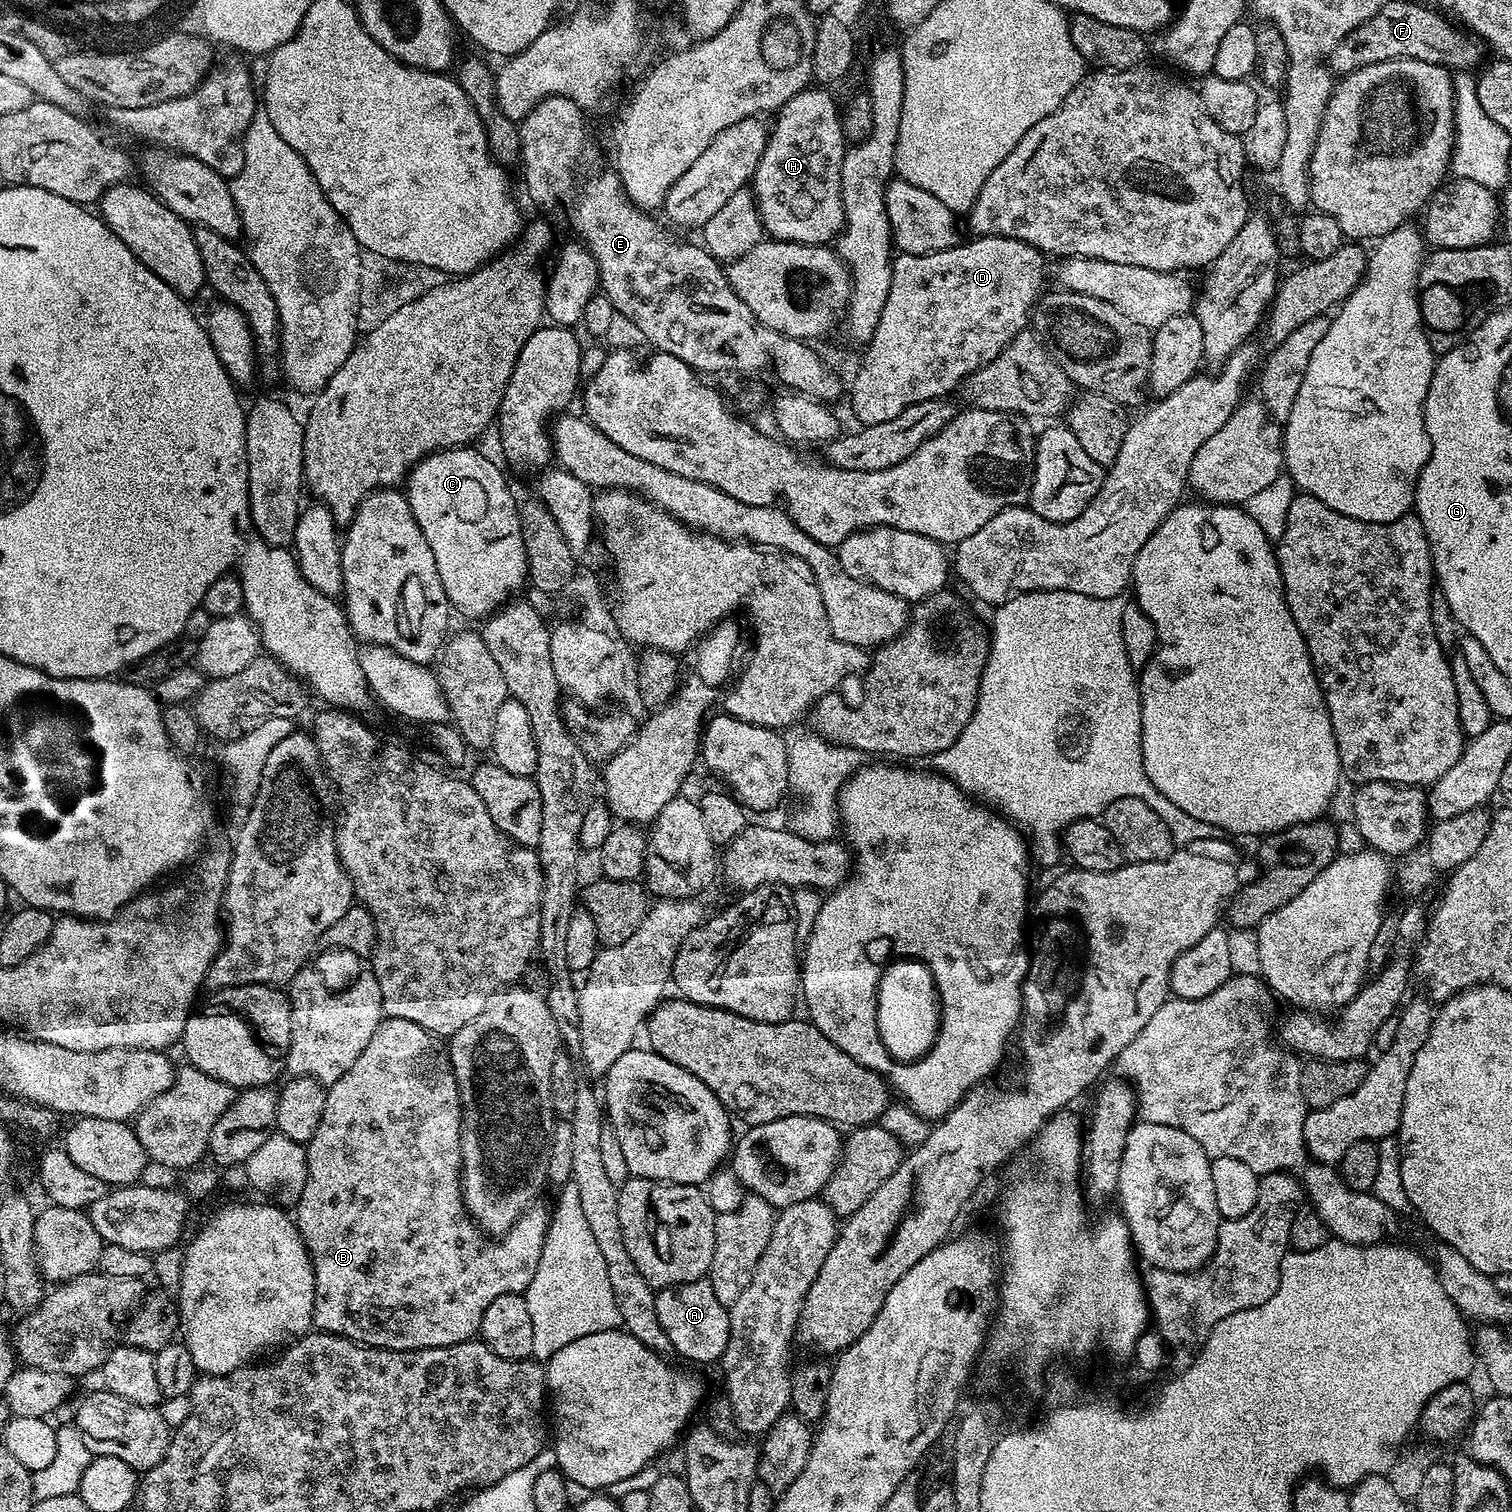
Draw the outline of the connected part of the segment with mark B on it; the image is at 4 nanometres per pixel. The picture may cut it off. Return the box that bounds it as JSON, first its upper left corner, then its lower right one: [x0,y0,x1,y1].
[294,1016,549,1352]

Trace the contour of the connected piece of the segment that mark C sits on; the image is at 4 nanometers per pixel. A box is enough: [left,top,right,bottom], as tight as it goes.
[406,446,528,618]

